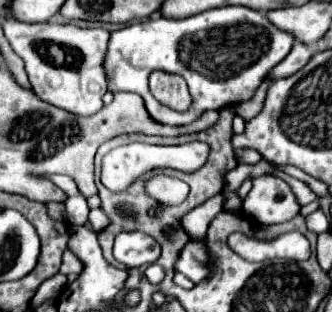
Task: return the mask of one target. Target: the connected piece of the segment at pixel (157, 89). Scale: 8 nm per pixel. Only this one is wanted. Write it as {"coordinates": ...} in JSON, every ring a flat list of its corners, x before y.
{"coordinates":[[154,71,150,75,150,91,162,105,172,107,174,111,188,111,188,107,192,105,188,85,178,75,166,75,162,71]]}

